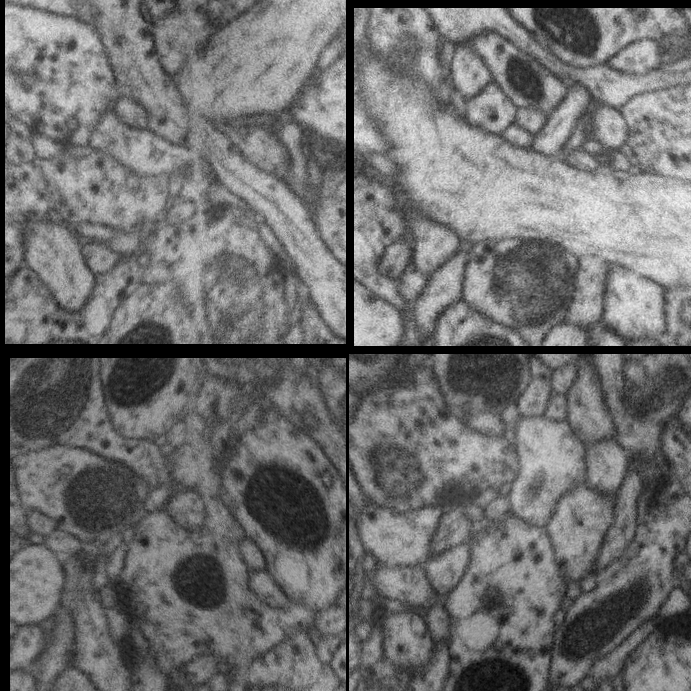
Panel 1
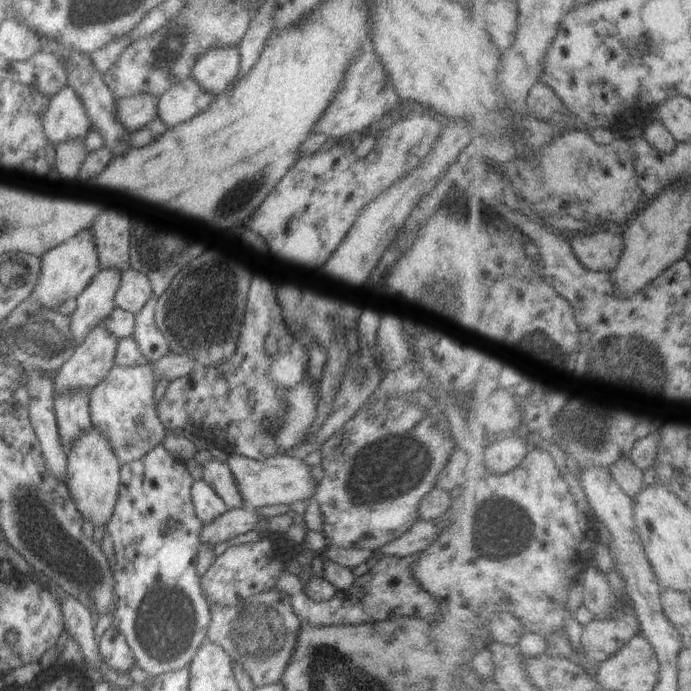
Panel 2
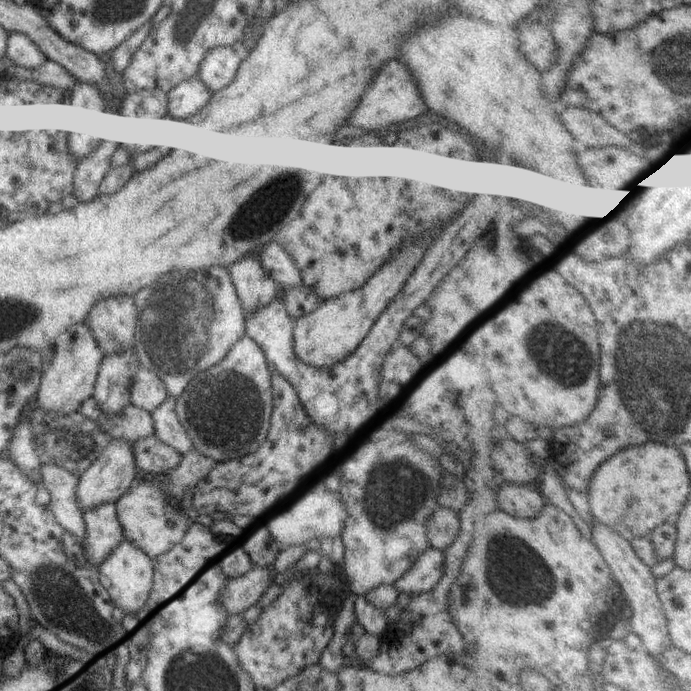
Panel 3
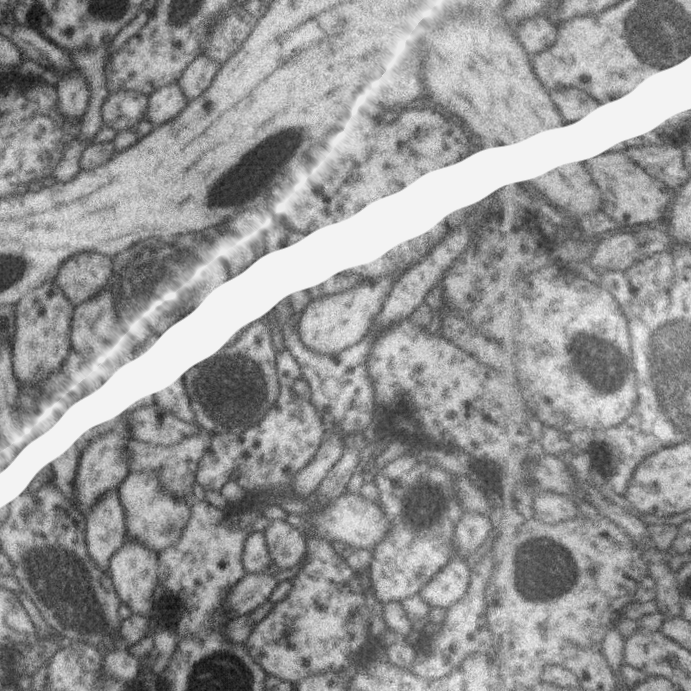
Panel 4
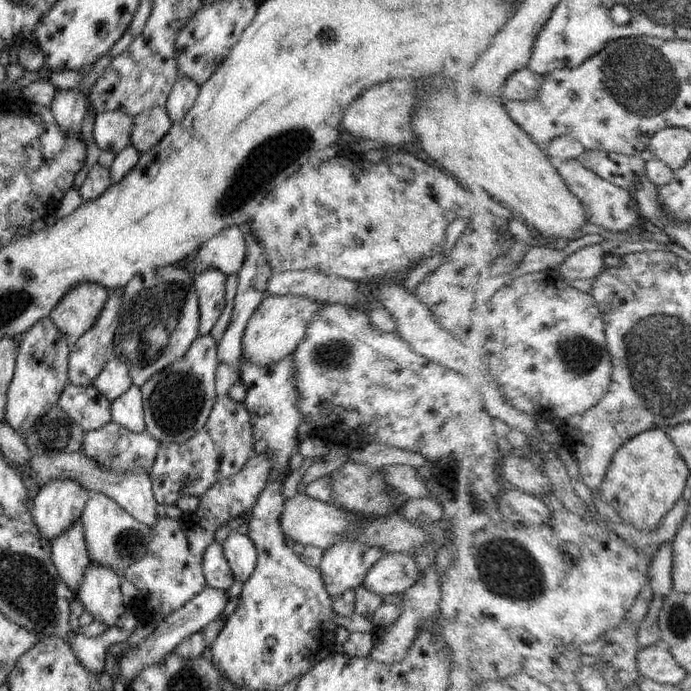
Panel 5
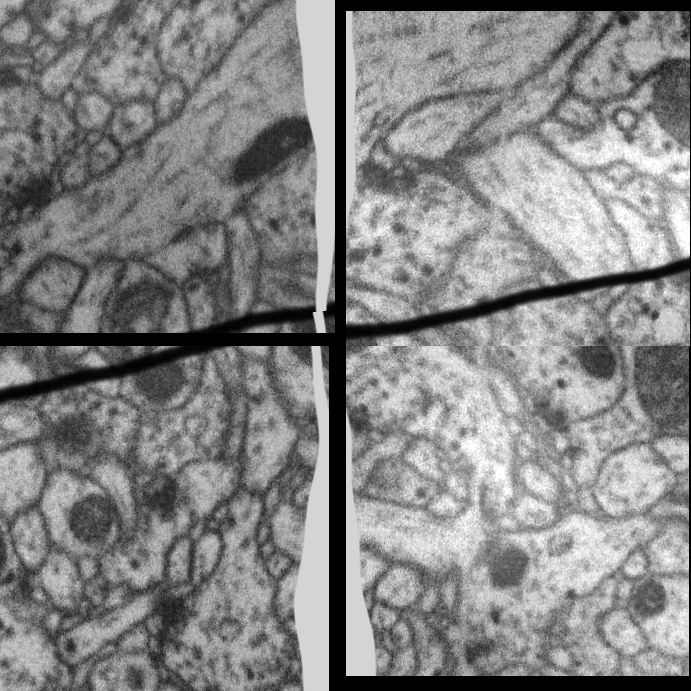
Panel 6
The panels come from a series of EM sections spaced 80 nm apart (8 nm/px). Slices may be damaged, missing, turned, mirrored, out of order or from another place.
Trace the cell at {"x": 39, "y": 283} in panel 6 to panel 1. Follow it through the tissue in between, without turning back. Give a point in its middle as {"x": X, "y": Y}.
{"x": 586, "y": 305}

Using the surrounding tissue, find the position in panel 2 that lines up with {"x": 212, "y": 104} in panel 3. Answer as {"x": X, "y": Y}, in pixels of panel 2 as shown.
{"x": 202, "y": 115}

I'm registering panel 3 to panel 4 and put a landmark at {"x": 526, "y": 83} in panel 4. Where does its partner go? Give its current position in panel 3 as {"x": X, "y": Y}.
{"x": 543, "y": 107}

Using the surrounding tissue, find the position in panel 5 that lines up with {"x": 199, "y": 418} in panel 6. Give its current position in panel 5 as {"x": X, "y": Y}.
{"x": 210, "y": 442}

